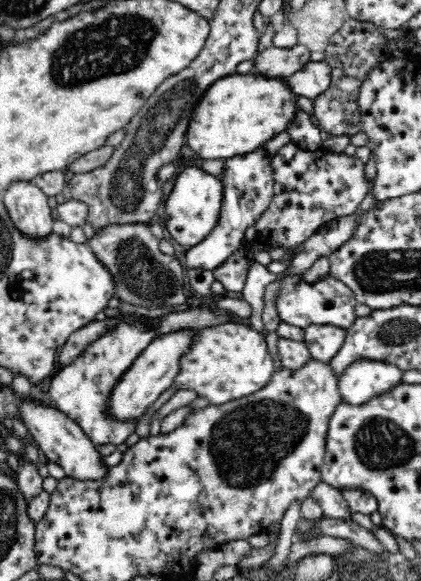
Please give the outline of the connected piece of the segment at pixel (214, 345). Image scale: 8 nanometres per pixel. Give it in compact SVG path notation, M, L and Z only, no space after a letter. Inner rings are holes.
M233 321L200 329L190 348L180 357L179 373L171 384L174 390L194 390L209 404L218 406L258 392L275 373L268 340L250 324Z

